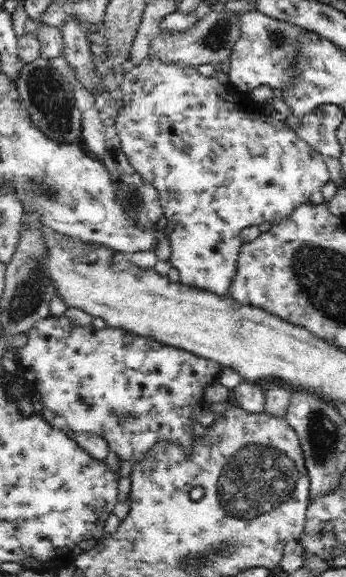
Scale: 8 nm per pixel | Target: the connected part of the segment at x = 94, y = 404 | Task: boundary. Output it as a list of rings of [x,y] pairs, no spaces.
[[[60,312],[35,321],[33,326],[25,333],[27,335],[27,343],[18,349],[18,361],[19,365],[23,365],[29,369],[30,391],[41,395],[44,409],[51,416],[58,414],[64,417],[68,423],[67,427],[70,427],[70,431],[94,431],[97,435],[102,435],[109,442],[110,449],[116,451],[122,460],[129,460],[131,464],[135,460],[141,459],[145,455],[145,451],[149,451],[149,447],[159,439],[175,439],[177,443],[189,443],[189,439],[193,437],[191,411],[197,403],[202,402],[204,387],[207,387],[207,383],[211,379],[208,359],[192,351],[187,351],[185,348],[163,343],[152,335],[137,335],[137,333],[125,328],[113,326],[106,326],[104,329],[95,329],[93,323],[79,324],[73,321],[72,317]]]

